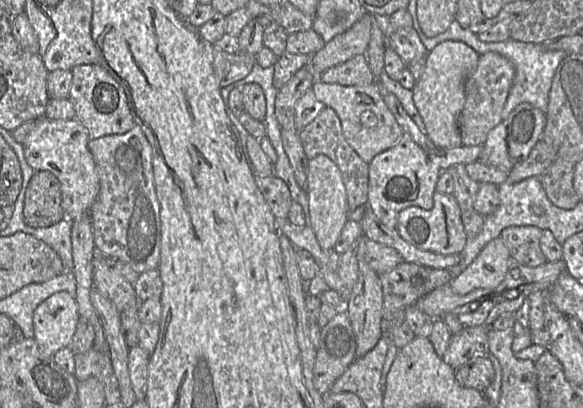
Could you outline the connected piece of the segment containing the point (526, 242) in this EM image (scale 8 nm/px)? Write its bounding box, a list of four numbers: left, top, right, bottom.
[500,226,547,267]

